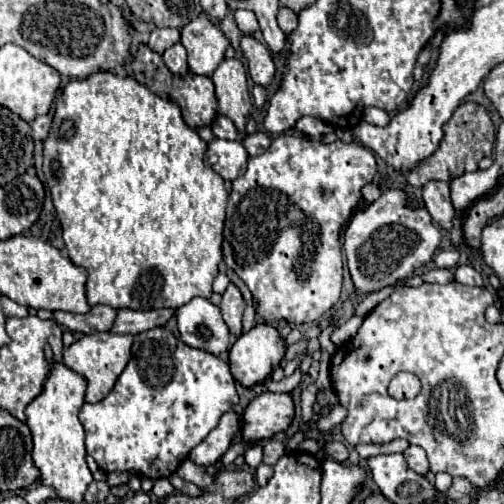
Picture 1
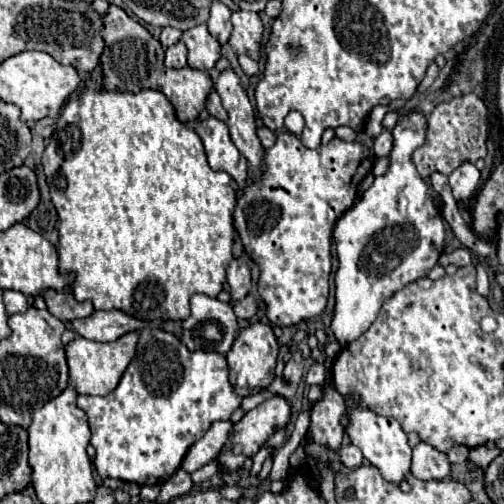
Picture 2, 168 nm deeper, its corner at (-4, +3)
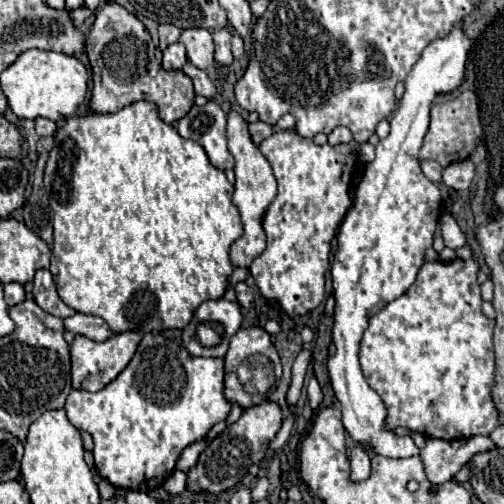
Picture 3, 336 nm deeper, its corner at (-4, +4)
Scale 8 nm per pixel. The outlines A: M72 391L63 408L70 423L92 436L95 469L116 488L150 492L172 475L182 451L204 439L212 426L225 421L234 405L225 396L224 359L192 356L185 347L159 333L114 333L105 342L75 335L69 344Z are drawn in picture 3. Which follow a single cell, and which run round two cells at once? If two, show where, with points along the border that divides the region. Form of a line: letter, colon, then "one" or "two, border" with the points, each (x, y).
A: two, border (143, 335), (128, 363), (112, 381), (96, 391), (79, 388), (73, 389)

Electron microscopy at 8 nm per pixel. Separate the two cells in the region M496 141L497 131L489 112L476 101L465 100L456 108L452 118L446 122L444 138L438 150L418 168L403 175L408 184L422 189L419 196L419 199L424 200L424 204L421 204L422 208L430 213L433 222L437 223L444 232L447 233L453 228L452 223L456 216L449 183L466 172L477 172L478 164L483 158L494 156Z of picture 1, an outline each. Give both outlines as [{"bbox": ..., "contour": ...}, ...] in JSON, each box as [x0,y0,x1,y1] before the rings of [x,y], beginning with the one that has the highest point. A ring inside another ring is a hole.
[{"bbox":[403,101,497,188],"contour":[[[463,101],[456,108],[454,115],[444,126],[444,138],[440,142],[438,150],[415,168],[403,175],[407,183],[413,187],[423,188],[430,181],[442,181],[450,183],[457,176],[466,172],[477,172],[479,162],[486,156],[494,156],[497,141],[497,131],[484,106],[476,101]]]},{"bbox":[419,181,456,233],"contour":[[[430,181],[421,189],[419,199],[424,200],[424,204],[421,204],[422,208],[425,208],[433,218],[433,222],[447,233],[453,228],[452,223],[456,216],[449,183]]]}]

